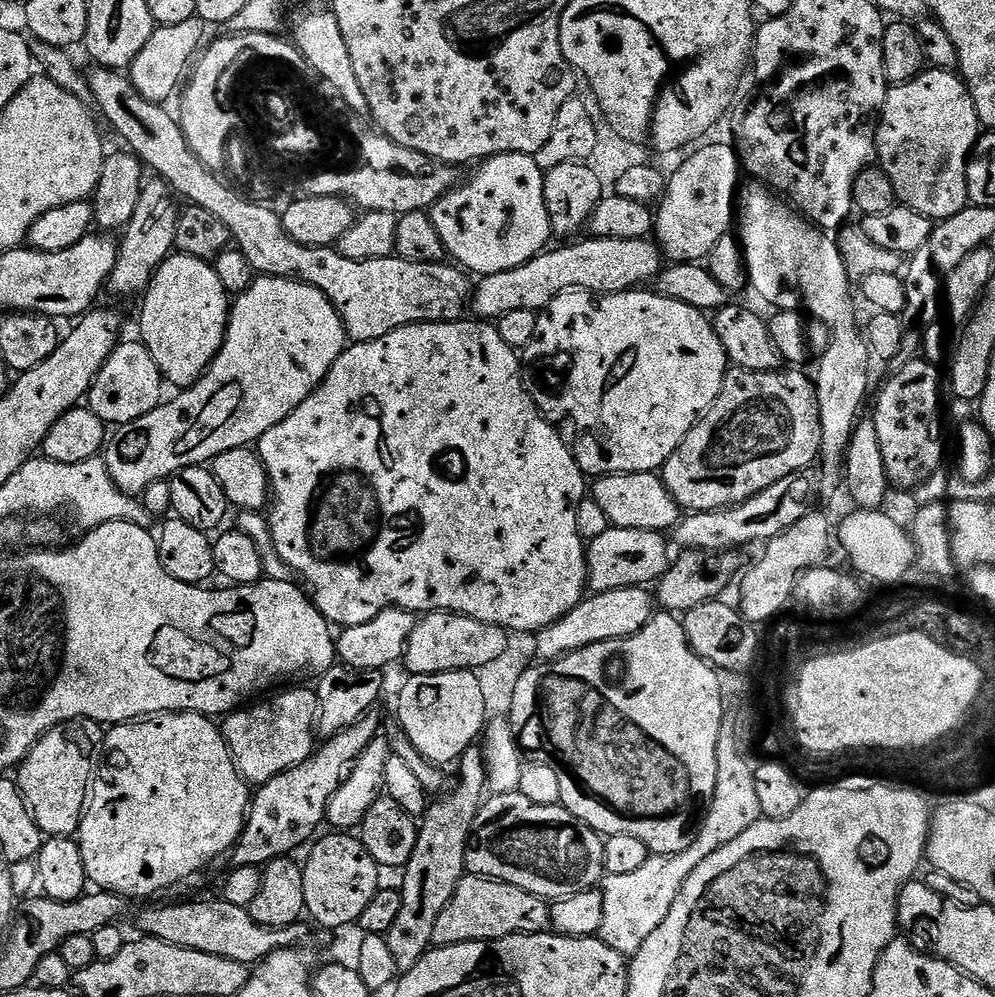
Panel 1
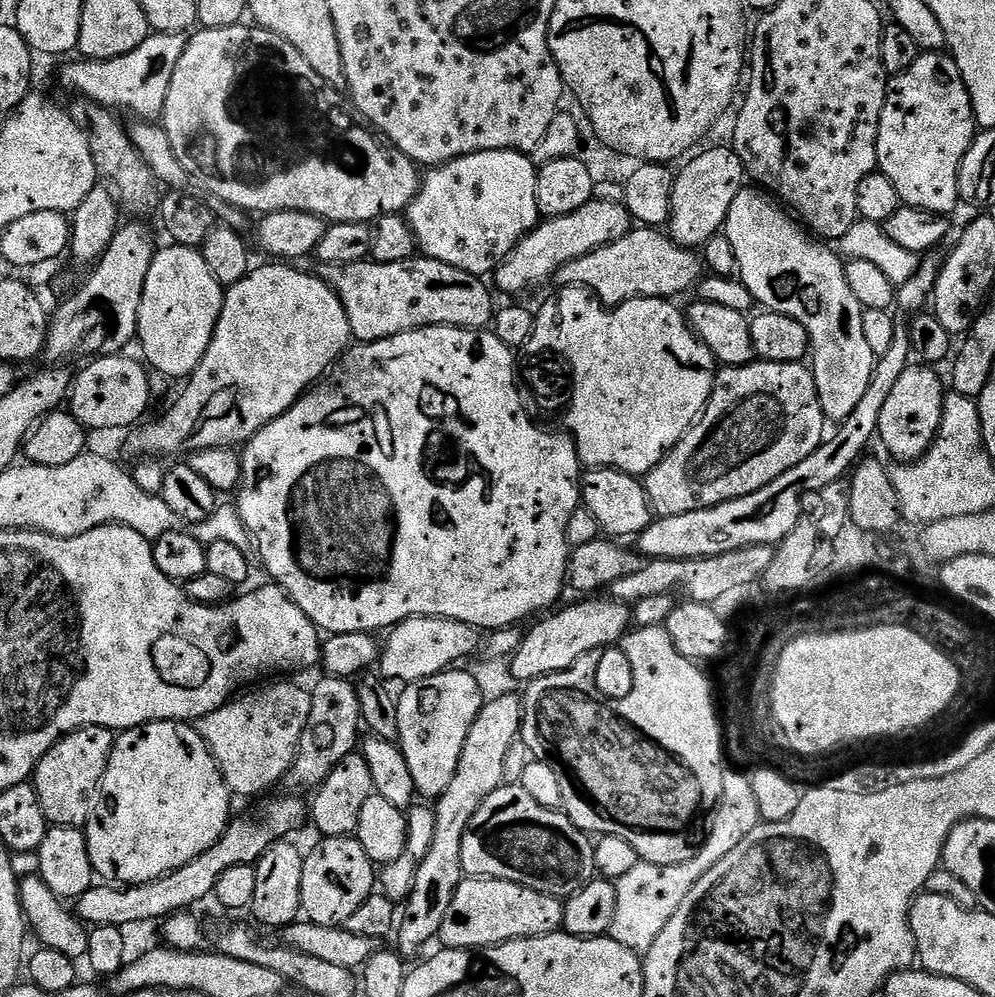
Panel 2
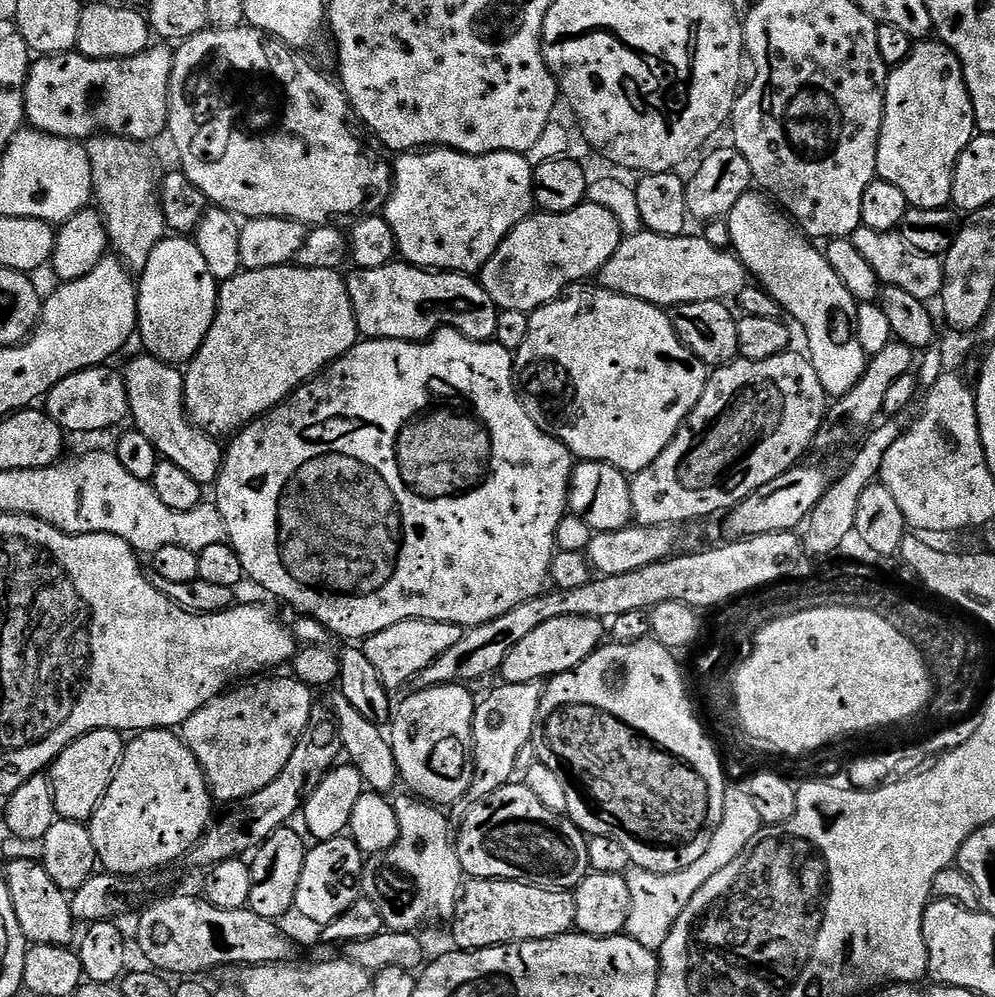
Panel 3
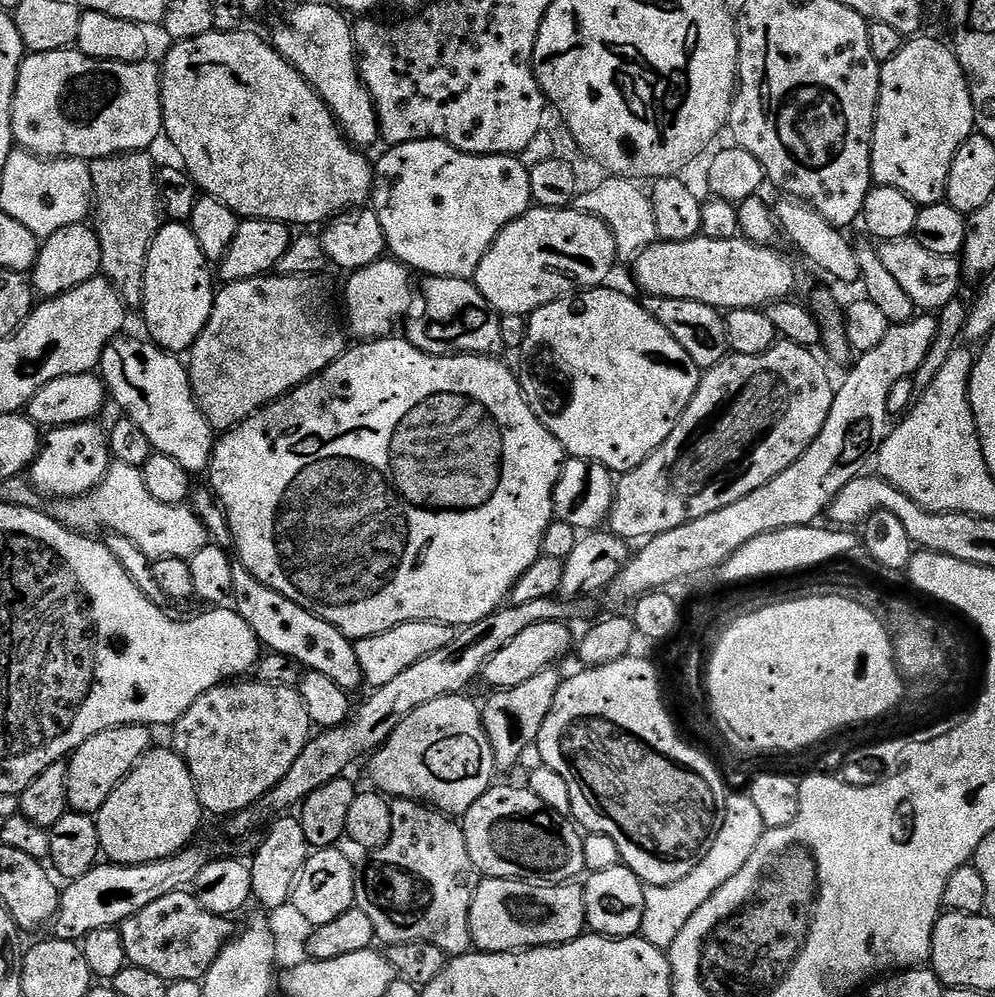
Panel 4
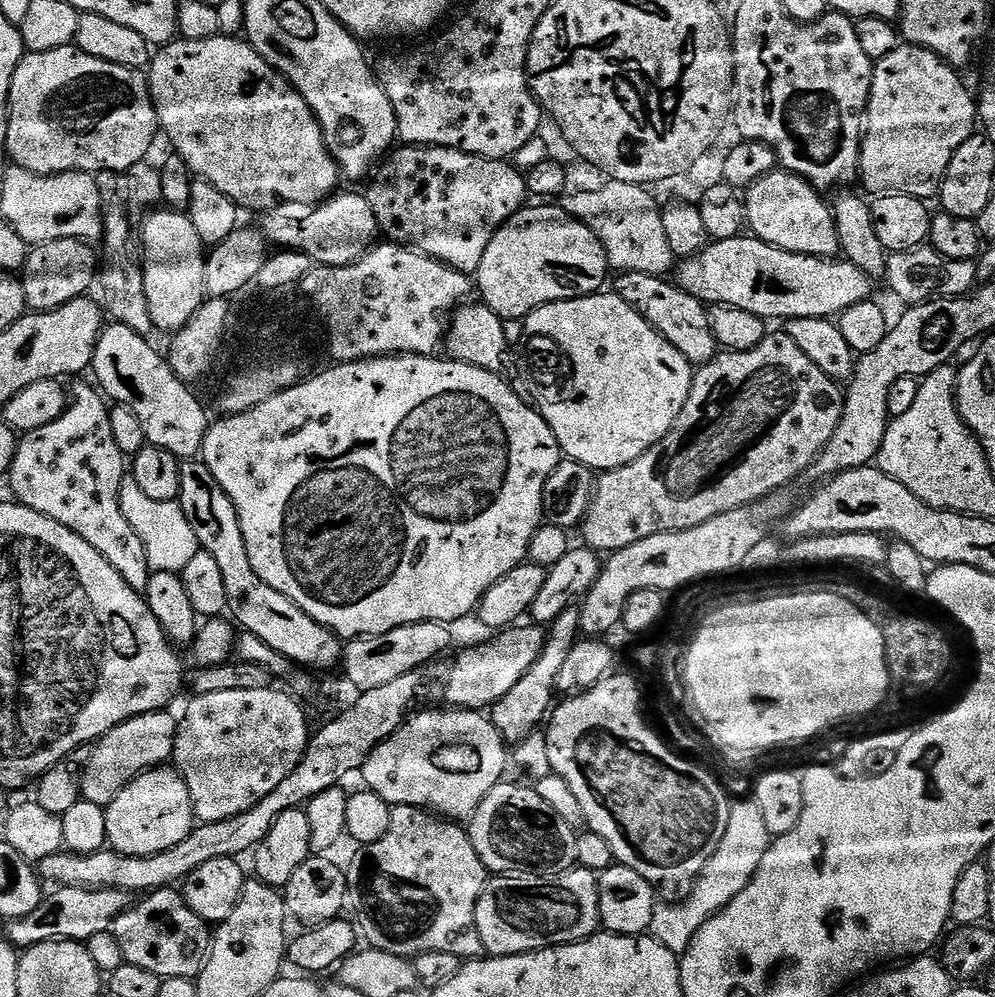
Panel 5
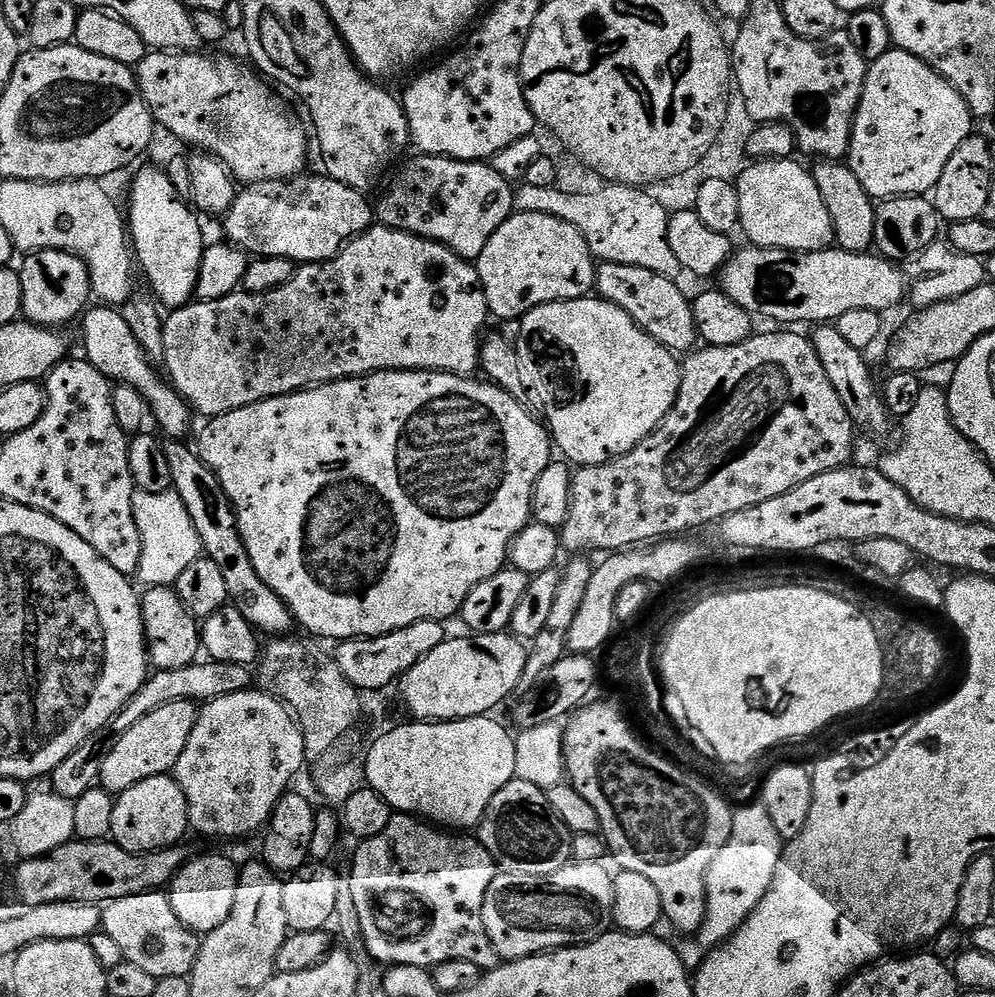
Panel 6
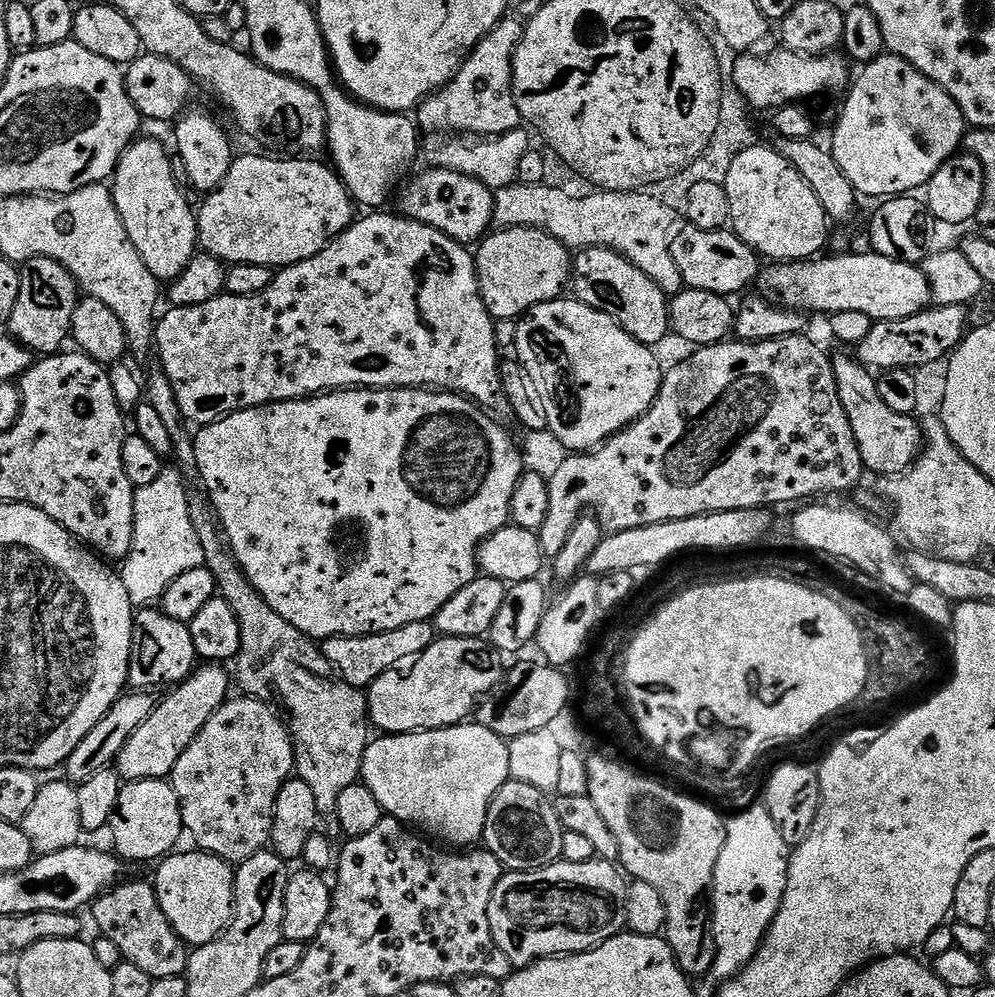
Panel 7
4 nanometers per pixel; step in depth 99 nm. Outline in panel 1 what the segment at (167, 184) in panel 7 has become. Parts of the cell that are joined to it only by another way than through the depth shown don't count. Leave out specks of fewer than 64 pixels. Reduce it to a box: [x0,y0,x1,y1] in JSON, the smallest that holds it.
[139,254,230,389]

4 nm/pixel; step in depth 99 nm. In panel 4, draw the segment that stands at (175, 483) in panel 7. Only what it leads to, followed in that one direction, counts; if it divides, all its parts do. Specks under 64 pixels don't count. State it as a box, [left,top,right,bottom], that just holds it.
[50,463,210,560]

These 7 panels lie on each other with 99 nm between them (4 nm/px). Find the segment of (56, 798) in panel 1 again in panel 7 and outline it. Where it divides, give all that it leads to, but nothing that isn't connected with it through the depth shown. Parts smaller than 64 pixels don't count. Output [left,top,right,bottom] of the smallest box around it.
[114,662,230,781]

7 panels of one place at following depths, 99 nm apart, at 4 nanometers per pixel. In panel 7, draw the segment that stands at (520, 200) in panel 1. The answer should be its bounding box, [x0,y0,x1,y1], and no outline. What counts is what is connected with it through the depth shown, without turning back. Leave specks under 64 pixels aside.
[399,166,494,246]

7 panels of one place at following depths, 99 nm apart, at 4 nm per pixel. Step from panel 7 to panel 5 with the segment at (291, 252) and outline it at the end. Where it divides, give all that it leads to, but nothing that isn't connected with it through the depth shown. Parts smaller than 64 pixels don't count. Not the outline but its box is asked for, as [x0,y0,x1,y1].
[262,191,380,268]

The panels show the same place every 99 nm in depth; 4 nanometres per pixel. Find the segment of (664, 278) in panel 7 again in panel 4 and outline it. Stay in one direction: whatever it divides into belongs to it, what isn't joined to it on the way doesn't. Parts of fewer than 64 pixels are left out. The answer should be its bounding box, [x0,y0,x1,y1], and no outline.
[575,175,658,261]

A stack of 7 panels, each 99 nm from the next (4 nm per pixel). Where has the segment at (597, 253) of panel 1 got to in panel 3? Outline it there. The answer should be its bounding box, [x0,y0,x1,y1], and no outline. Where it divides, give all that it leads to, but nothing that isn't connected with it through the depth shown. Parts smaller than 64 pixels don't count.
[598,230,746,310]

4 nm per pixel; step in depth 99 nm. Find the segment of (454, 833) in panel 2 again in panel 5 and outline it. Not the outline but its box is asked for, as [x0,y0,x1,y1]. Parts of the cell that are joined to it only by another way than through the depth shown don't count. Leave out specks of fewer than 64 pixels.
[490,606,581,746]

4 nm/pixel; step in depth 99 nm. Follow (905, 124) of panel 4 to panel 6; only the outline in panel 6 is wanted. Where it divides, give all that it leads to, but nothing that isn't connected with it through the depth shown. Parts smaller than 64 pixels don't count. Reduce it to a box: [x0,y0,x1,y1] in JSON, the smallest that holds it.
[846,46,974,201]

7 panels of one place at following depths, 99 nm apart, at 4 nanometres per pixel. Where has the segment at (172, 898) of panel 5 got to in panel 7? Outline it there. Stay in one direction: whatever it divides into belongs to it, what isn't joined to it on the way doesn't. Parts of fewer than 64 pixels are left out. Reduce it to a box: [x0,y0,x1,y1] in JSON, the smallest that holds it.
[91,880,190,980]

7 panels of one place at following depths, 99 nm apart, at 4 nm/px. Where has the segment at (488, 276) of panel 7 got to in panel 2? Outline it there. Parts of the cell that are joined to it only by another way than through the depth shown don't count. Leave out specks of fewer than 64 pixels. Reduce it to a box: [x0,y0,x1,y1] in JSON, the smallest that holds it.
[494,198,633,292]

